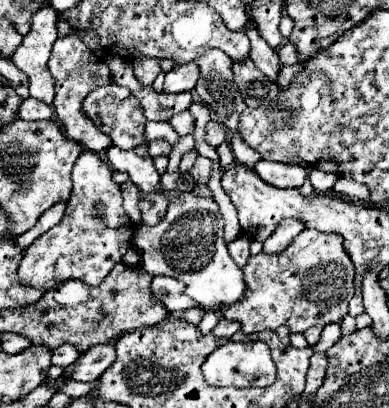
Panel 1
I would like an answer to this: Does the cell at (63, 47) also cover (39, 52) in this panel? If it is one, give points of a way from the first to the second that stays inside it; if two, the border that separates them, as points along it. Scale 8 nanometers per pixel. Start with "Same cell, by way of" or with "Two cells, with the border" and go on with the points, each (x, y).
Two cells, with the border (53, 106), (55, 84), (47, 63), (51, 56), (51, 51), (53, 51), (54, 42), (58, 38)

